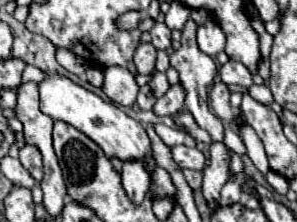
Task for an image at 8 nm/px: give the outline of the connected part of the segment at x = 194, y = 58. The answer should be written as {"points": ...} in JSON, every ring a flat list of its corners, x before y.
{"points":[[189,18,187,24,185,24,185,28,183,28,181,48,171,54,171,66,179,72,181,84,183,84,183,88,185,88,185,92,187,92,185,108,195,116,195,122,197,122,203,130,207,130,207,132,211,134,213,142,221,142,221,140,223,140,223,122,221,122,221,120,209,110,209,106,207,106,207,88,209,88,209,84,211,84,213,78,215,78,217,66,215,66,215,62,213,62,211,56,207,56,205,52,199,50,197,40,195,40,195,28,197,28,195,20]]}

